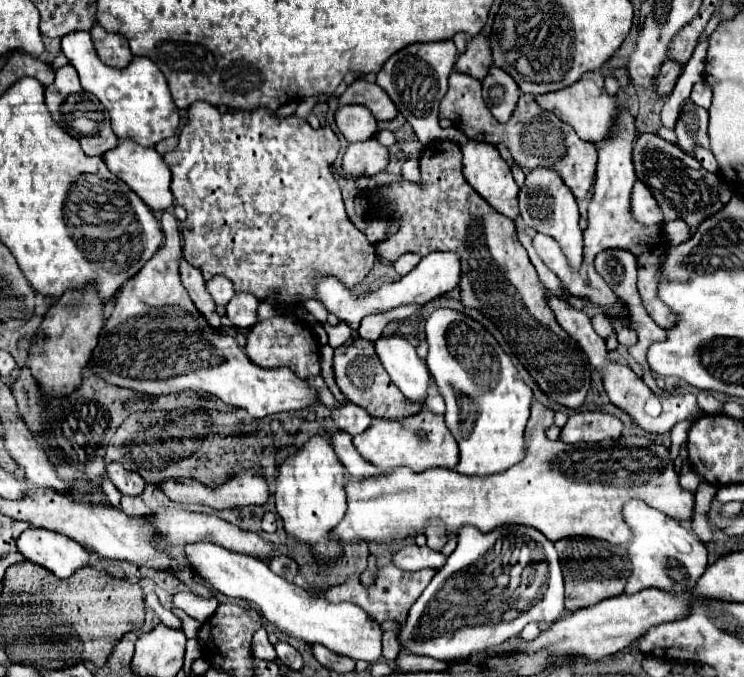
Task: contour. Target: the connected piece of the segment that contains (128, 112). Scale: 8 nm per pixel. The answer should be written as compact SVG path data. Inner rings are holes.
M74 31L62 37L62 53L80 75L82 87L96 95L112 119L112 129L118 137L134 139L144 147L154 147L158 141L172 137L178 129L178 107L174 105L162 71L146 57L134 57L126 69L104 65L92 45L88 31Z

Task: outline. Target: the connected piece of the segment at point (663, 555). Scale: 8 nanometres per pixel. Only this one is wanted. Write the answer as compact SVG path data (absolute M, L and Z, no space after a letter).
M630 499L628 503L624 503L622 515L628 529L632 531L632 539L628 545L628 559L632 569L624 593L632 595L646 587L664 589L670 593L692 589L708 565L708 551L696 537L696 533L686 529L678 519L652 509L640 499Z

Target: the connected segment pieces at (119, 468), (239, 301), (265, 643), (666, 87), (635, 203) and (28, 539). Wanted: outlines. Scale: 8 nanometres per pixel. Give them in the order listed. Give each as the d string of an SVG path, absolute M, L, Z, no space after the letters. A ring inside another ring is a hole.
M114 461L114 463L108 463L106 465L106 473L110 477L110 481L118 487L120 493L126 493L126 495L140 495L142 489L144 489L144 479L134 473L134 471L128 471L122 463Z
M236 293L226 305L226 315L230 323L238 329L250 329L256 323L258 299L250 293Z
M258 629L254 633L254 639L252 639L252 651L258 659L264 659L264 661L274 661L276 655L274 655L274 647L272 643L268 641L268 635L266 635L266 629Z
M668 59L668 61L662 65L660 77L658 77L658 81L656 81L658 93L660 93L660 95L668 95L668 93L674 89L680 73L682 73L682 65L680 65L678 61L670 61L670 59Z
M636 181L632 187L630 213L642 225L656 225L658 221L662 221L658 205L654 205L654 197L650 197L650 191L646 189L646 185L642 185L642 181Z
M28 527L16 539L16 547L28 561L46 567L60 579L70 577L78 567L90 563L90 553L82 545L50 529Z

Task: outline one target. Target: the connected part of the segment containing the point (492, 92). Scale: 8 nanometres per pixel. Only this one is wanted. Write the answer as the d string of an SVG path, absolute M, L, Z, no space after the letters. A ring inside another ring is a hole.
M492 65L488 75L482 81L482 97L484 97L490 113L500 123L504 123L516 107L516 101L520 97L520 89L508 73L504 73L502 69Z

